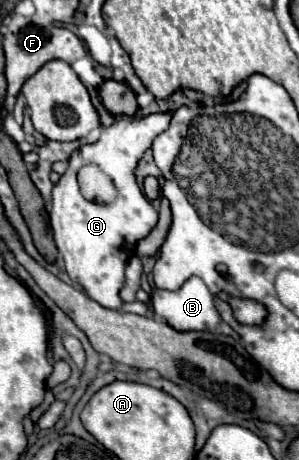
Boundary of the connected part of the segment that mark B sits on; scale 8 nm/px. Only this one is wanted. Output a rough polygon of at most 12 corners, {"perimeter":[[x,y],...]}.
{"perimeter":[[190,277],[152,291],[154,313],[176,331],[214,331],[212,291]]}

